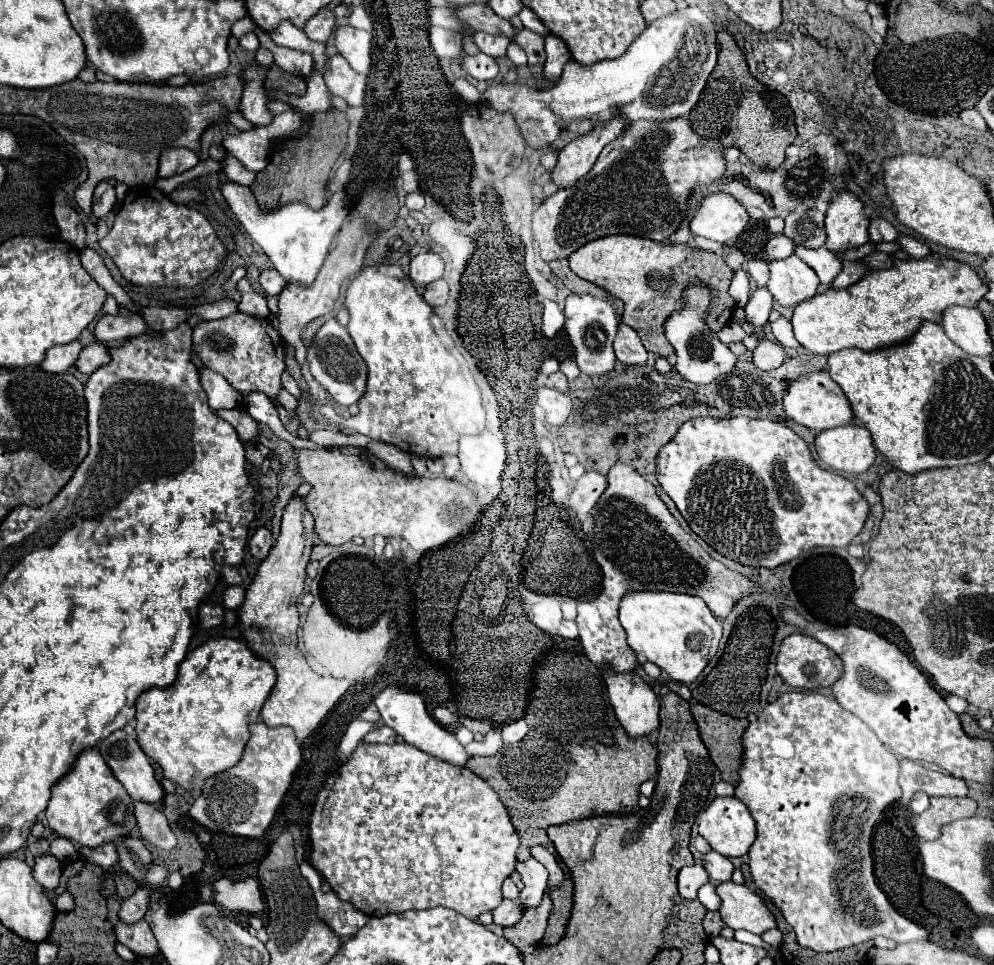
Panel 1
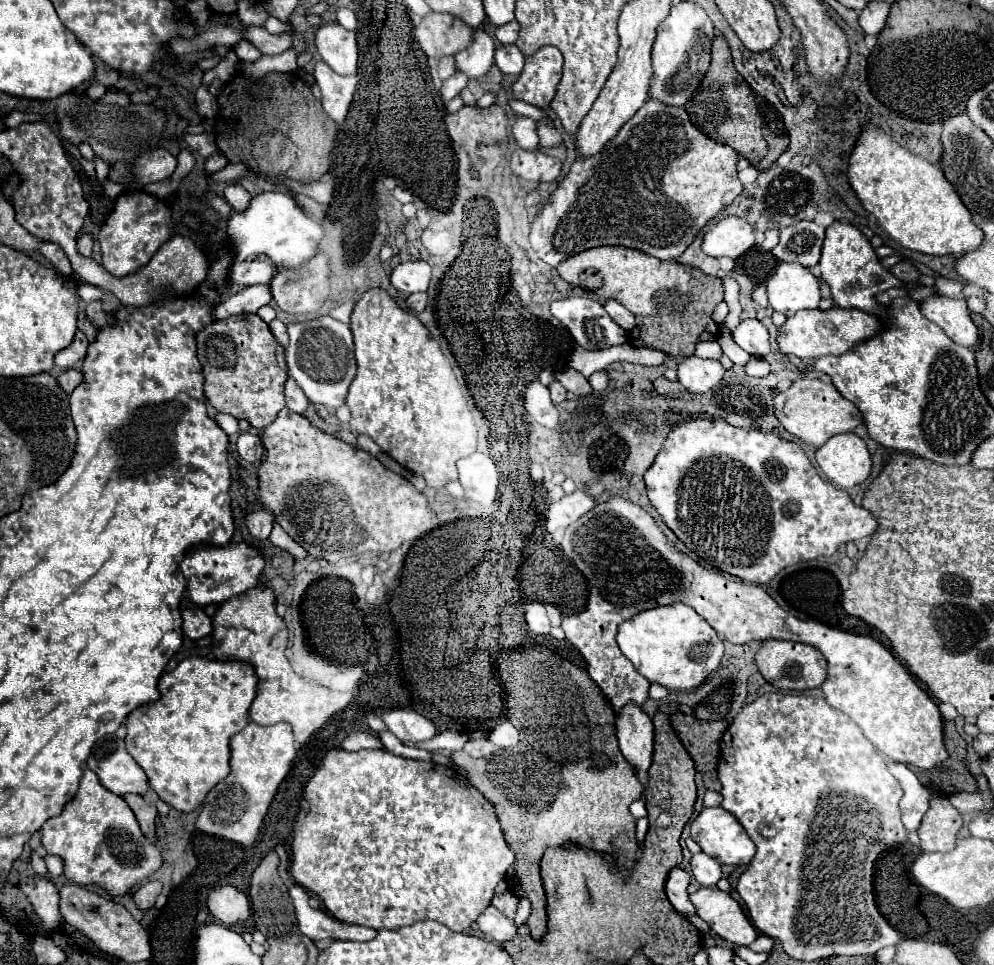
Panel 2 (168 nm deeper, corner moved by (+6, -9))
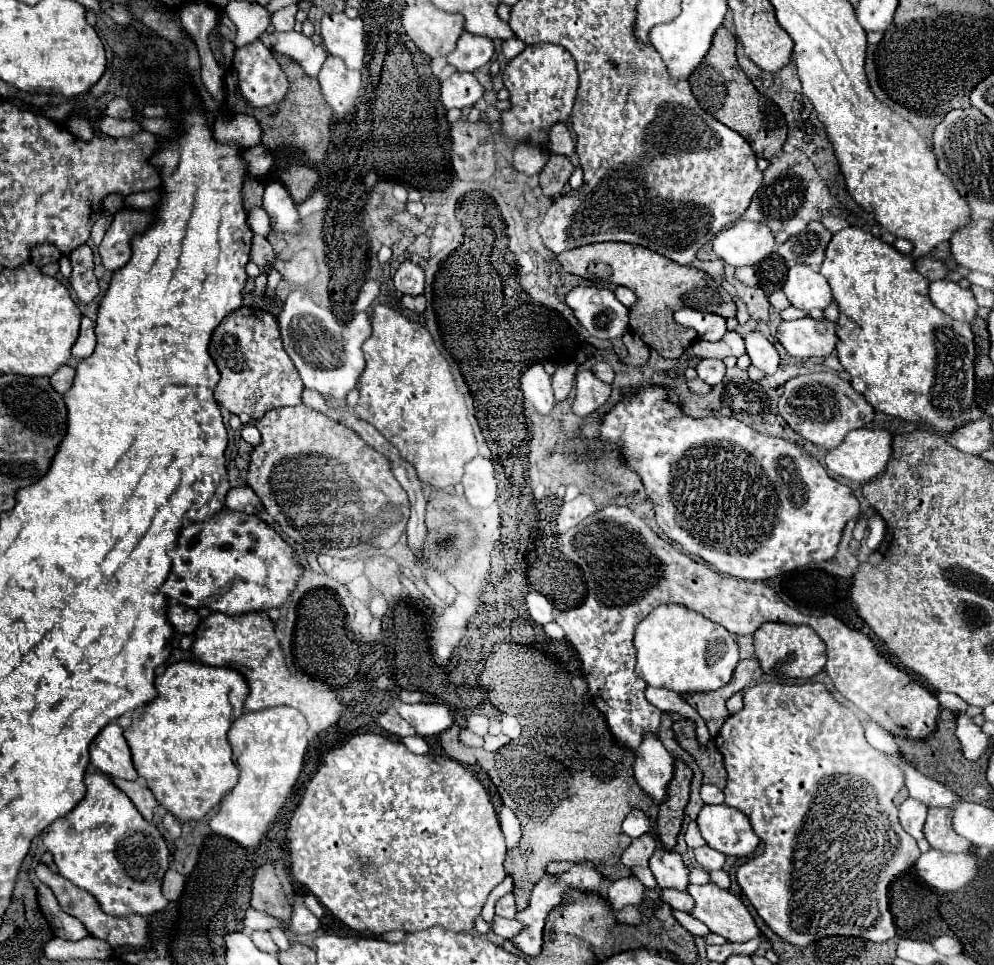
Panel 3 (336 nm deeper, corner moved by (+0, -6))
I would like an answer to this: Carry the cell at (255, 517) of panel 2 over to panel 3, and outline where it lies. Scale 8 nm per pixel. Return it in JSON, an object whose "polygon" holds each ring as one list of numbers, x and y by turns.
{"polygon":[[248,486,246,488,232,488,226,496,226,506,230,510,244,512,244,514,258,514,260,510,264,510,262,502,258,500,258,496]]}

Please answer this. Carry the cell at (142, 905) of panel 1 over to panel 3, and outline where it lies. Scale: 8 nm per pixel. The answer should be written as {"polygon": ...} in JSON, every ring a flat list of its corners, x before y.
{"polygon":[[168,870,162,880,162,894,168,900,178,900,178,896,182,894,182,888,184,888,184,876,178,874,176,870]]}

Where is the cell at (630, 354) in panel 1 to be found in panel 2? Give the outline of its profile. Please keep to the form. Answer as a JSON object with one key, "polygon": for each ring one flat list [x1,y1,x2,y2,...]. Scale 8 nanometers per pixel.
{"polygon":[[606,371,592,373,592,375,588,377,588,381,590,381,590,385,592,385,595,392,602,392,606,390,606,387,609,385,609,378,608,375,606,375]]}

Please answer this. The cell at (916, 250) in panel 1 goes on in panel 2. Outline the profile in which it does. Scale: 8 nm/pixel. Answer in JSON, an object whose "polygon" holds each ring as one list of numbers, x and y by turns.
{"polygon":[[936,277,936,287,938,287,938,291,942,293,942,295,948,295,948,297,964,297,964,293,962,293,962,283,958,283,958,281,952,281,952,279,946,279,946,277]]}

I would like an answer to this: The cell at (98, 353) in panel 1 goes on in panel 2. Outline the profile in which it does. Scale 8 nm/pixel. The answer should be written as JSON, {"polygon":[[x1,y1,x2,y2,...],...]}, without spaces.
{"polygon":[[66,369,58,375,58,385,66,391,72,393,72,389,82,381,82,373,78,369]]}

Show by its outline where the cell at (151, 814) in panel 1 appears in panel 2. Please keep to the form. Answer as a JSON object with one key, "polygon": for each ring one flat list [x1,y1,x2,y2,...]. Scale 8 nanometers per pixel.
{"polygon":[[128,793,128,795,124,797,124,801,126,801,126,803,130,805,130,809,134,811,136,821,140,823,140,829,144,831,144,835,146,835,146,837,152,837,152,835,154,835,154,829,156,829,156,815,158,815,156,807,154,807,154,805,148,805,148,803,144,801,144,797,138,797,138,795,134,795,134,793]]}

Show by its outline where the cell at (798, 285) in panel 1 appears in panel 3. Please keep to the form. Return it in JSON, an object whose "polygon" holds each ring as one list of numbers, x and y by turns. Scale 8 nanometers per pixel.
{"polygon":[[796,264,788,270,782,290,790,304,804,312,810,312,814,308,824,310,832,302,828,280,816,268,806,264]]}

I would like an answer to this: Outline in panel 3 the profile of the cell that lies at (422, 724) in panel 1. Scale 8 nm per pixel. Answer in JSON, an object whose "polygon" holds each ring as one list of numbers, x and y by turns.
{"polygon":[[400,704,398,714,412,724,418,736,436,736,452,726,452,716,444,704]]}

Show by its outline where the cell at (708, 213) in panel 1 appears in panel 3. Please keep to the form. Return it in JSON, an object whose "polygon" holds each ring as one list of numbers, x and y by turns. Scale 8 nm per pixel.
{"polygon":[[740,220,714,238,714,252,732,266,752,266,772,254,772,230,760,222]]}

